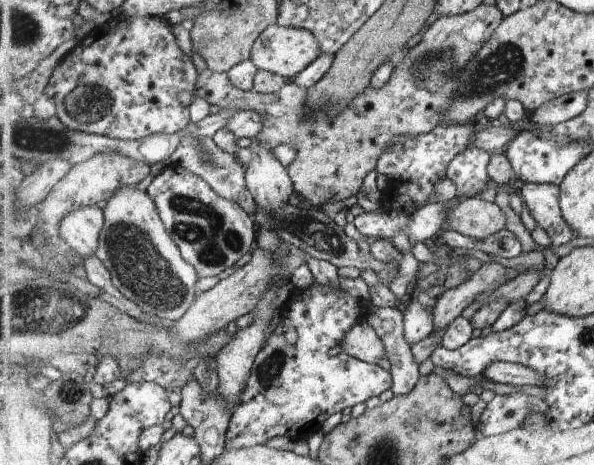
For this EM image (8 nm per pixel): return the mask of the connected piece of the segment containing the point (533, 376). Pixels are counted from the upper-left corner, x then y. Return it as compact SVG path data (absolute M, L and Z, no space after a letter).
M496 361L492 365L488 365L488 369L484 369L484 375L496 383L506 385L516 385L516 387L526 387L526 385L544 386L546 377L538 371L534 371L532 367L526 367L512 361Z

